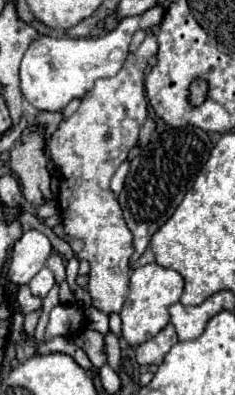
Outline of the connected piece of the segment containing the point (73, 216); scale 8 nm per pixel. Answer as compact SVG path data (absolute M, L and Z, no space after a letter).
M148 34L140 48L128 54L122 70L112 78L98 80L90 96L80 102L78 110L64 120L48 140L52 160L62 174L58 192L62 224L68 236L80 236L84 240L78 260L90 262L88 292L92 296L92 306L104 314L120 312L124 306L130 278L128 260L134 252L132 234L124 224L116 196L110 192L110 178L136 146L140 126L146 120L144 72L148 58L156 52L156 36Z

